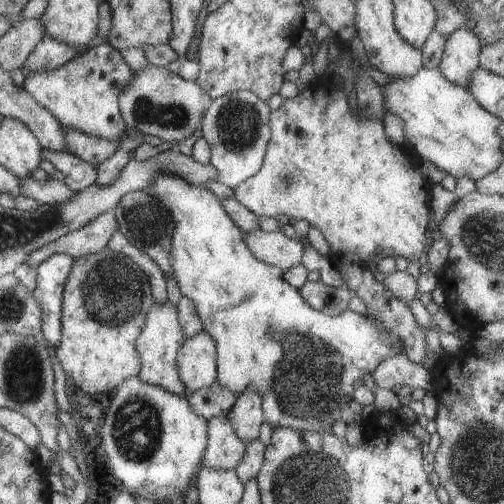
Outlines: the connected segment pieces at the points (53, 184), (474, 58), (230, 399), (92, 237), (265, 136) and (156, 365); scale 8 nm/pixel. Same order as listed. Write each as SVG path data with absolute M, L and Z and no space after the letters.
M28 176L20 179L20 184L22 184L20 194L34 198L40 203L60 204L62 201L69 200L73 193L63 181L52 178L45 182L38 182Z
M458 28L447 37L440 66L438 66L440 72L454 84L469 88L468 82L472 78L470 72L479 66L481 48L480 38L472 30Z
M217 381L212 386L200 388L188 396L192 412L196 412L206 421L220 416L227 417L237 400L236 394L232 394L228 388L222 388Z
M107 210L82 228L73 230L47 245L36 248L24 262L32 268L38 268L44 260L56 253L64 253L75 259L97 253L107 247L116 230L119 230L119 224L116 220L115 210Z
M234 91L213 99L204 115L201 136L210 145L210 162L218 172L218 182L233 189L260 170L270 140L270 112L266 101L250 91Z
M168 299L164 304L154 303L148 310L147 322L144 324L143 332L139 336L138 350L143 360L140 367L140 380L146 384L162 386L164 390L176 394L176 396L186 395L186 385L179 376L178 356L186 337L184 336L183 326L179 320L179 309Z

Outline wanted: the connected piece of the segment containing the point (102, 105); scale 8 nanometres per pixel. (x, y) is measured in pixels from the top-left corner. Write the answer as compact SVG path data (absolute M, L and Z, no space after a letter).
M110 43L90 48L52 70L27 70L25 77L23 88L26 92L47 108L63 126L104 140L122 139L125 136L127 121L120 108L120 90L136 80L136 68L128 64L128 56L124 56L124 52Z

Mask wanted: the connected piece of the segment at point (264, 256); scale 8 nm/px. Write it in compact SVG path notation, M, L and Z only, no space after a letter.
M282 231L245 232L244 240L256 257L272 266L288 270L302 264L304 245L301 242L289 238Z

